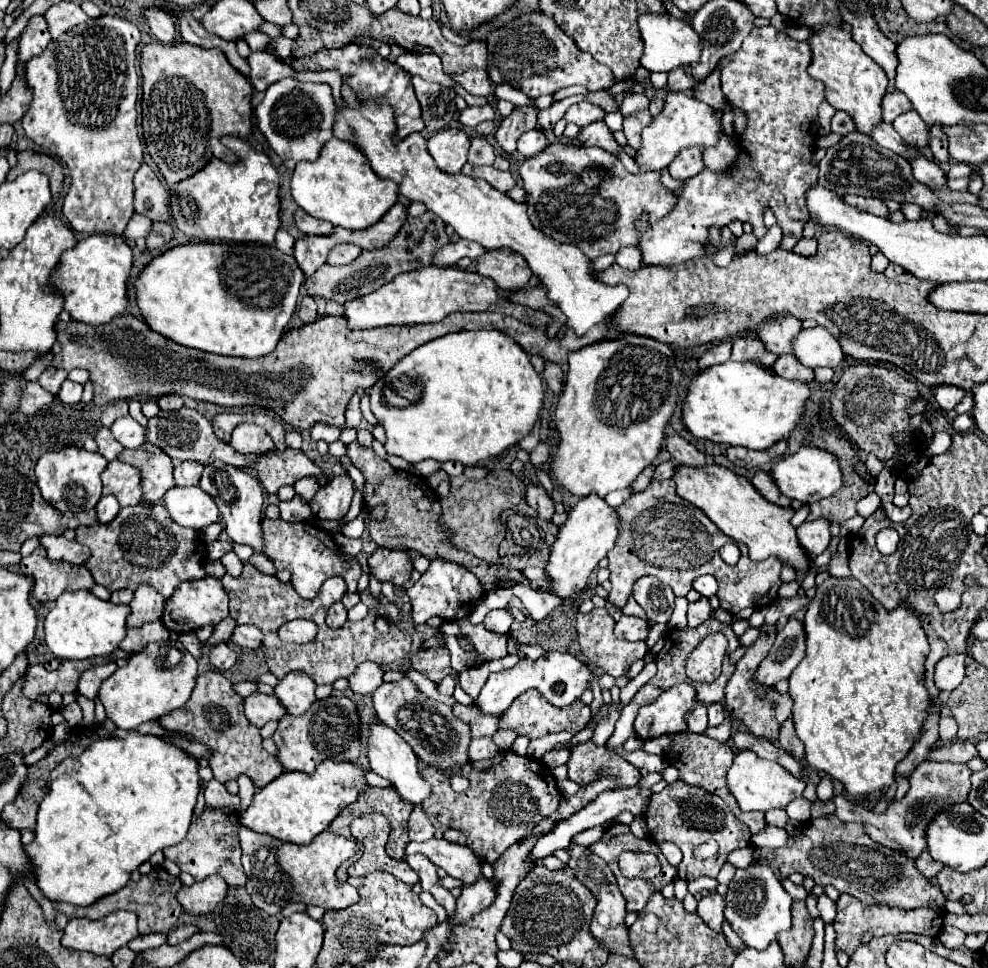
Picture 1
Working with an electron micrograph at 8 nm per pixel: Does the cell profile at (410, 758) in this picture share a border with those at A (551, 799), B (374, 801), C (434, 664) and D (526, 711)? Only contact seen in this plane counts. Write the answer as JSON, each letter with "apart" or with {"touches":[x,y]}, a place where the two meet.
{"A":{"touches":[427,781]},"B":{"touches":[400,796]},"C":"apart","D":"apart"}

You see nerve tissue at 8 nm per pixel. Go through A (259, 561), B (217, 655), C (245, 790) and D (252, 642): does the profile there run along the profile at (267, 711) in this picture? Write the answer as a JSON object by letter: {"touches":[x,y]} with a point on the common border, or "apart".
{"A":"apart","B":"apart","C":"apart","D":"apart"}

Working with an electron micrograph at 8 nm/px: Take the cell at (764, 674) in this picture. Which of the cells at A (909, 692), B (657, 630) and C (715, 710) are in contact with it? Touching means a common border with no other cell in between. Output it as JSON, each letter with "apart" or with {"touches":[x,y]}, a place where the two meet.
{"A":{"touches":[805,650]},"B":"apart","C":"apart"}

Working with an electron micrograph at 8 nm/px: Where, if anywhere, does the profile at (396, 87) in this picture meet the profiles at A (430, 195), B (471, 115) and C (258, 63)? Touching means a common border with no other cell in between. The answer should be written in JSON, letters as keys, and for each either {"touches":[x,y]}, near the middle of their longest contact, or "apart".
{"A":{"touches":[393,119]},"B":"apart","C":{"touches":[286,65]}}

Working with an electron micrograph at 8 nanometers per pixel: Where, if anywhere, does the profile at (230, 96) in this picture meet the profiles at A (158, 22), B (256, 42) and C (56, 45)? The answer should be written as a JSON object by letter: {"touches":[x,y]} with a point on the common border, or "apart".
{"A":{"touches":[166,43]},"B":"apart","C":{"touches":[140,92]}}

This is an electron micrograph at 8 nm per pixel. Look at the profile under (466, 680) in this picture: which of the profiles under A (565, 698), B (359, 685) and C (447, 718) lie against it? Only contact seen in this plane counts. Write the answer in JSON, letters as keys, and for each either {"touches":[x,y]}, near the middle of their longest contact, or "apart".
{"A":{"touches":[495,672]},"B":"apart","C":"apart"}

